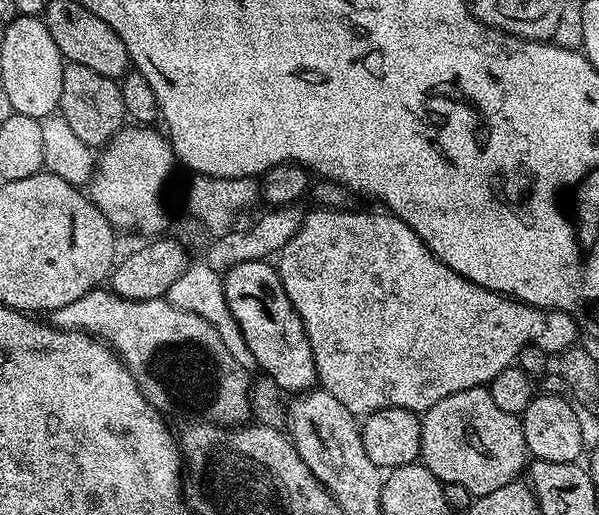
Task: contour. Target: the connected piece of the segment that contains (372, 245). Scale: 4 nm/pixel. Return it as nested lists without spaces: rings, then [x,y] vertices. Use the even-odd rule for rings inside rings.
[[[328,210],[332,212],[312,212],[303,217],[300,228],[290,238],[288,245],[278,254],[278,271],[280,281],[286,290],[286,298],[294,306],[294,310],[302,318],[302,326],[306,330],[306,338],[310,342],[310,350],[314,356],[316,378],[323,391],[334,394],[346,410],[350,410],[357,418],[369,416],[372,412],[387,408],[405,408],[417,414],[427,412],[434,402],[442,402],[450,394],[458,394],[462,390],[482,388],[491,384],[492,379],[502,370],[513,367],[519,361],[520,351],[524,348],[537,348],[545,354],[559,354],[577,343],[578,325],[575,319],[557,308],[532,308],[528,304],[491,292],[466,278],[462,278],[454,270],[450,270],[442,261],[437,260],[432,251],[418,238],[416,232],[410,230],[397,216],[387,211],[380,212],[340,212],[344,210]]]

